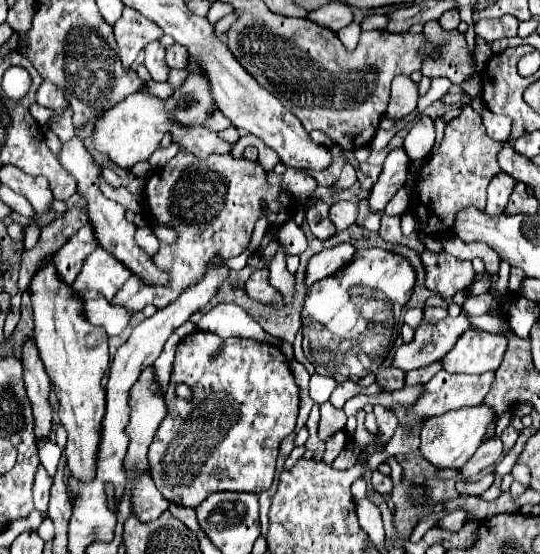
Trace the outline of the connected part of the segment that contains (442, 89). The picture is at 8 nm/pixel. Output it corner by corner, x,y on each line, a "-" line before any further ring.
443,77
432,80
429,91
418,99
417,110
422,113
434,101
439,100
450,88
450,80

